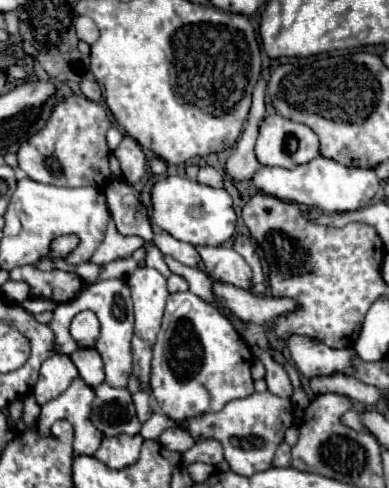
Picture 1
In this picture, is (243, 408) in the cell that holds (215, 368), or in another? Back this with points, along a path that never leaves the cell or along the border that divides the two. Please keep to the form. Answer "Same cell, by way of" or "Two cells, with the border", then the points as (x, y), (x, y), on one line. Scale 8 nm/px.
Two cells, with the border (177, 421), (200, 416), (204, 413), (218, 412), (227, 405), (227, 402), (246, 398), (254, 391)

